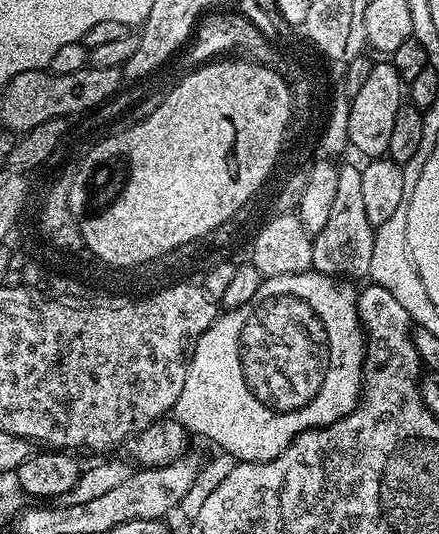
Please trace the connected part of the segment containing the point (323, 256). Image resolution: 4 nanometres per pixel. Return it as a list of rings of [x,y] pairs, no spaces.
[[[356,165],[338,166],[338,179],[332,196],[332,212],[328,216],[328,224],[320,228],[318,234],[312,238],[312,267],[319,274],[329,274],[331,278],[339,280],[354,280],[350,278],[365,279],[372,268],[372,248],[374,247],[375,227],[368,220],[368,212],[364,212],[364,199],[362,199],[360,176],[361,169]]]

